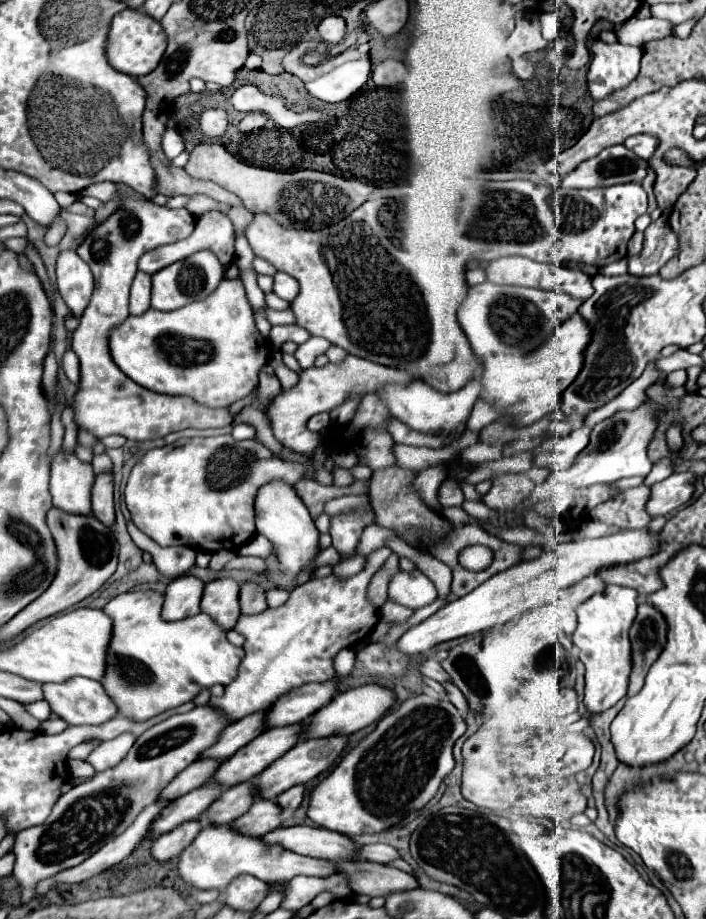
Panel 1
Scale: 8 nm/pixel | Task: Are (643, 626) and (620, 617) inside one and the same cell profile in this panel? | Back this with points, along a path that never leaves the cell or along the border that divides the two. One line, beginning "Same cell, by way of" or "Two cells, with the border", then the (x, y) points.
Two cells, with the border (626, 696), (631, 673), (629, 630), (636, 615), (638, 615), (640, 601)

